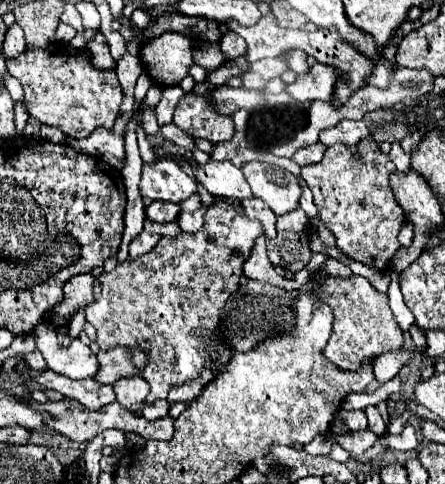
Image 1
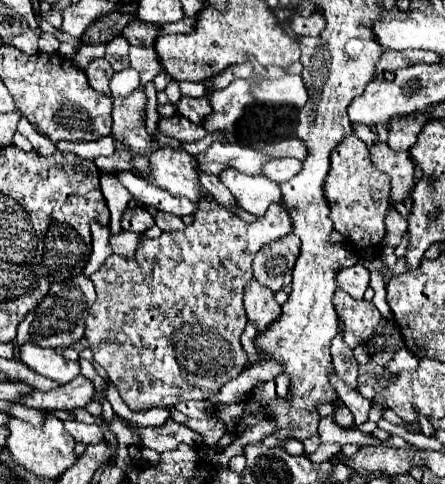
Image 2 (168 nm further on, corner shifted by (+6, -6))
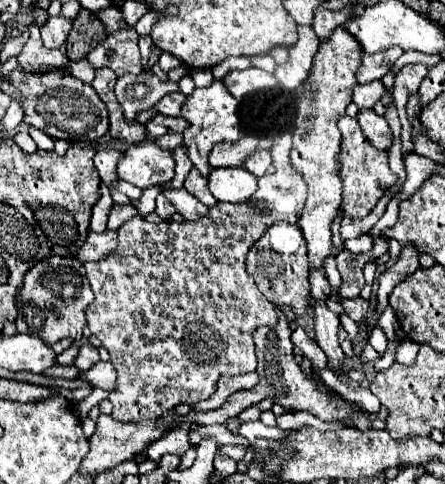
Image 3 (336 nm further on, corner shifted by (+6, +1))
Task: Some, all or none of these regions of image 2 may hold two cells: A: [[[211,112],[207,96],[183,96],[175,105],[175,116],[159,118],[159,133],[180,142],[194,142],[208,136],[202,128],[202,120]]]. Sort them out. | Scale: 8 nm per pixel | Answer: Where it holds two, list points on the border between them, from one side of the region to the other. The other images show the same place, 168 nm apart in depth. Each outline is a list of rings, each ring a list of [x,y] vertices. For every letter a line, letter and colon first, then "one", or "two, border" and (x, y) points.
A: two, border (175, 115), (183, 115), (194, 123), (200, 124)

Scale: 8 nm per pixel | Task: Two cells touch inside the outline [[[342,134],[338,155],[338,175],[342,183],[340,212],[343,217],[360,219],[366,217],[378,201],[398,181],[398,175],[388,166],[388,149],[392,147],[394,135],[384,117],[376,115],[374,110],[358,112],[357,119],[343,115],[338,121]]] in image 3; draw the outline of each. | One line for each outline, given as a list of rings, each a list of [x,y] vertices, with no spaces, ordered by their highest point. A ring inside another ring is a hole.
[[[365,109],[358,112],[358,124],[366,140],[379,151],[388,152],[392,147],[394,135],[384,117],[376,115],[374,110]]]
[[[343,115],[338,121],[338,129],[342,134],[338,155],[338,175],[342,183],[340,212],[343,217],[360,219],[366,217],[378,201],[398,181],[398,175],[388,166],[388,154],[379,151],[366,140],[357,119]]]

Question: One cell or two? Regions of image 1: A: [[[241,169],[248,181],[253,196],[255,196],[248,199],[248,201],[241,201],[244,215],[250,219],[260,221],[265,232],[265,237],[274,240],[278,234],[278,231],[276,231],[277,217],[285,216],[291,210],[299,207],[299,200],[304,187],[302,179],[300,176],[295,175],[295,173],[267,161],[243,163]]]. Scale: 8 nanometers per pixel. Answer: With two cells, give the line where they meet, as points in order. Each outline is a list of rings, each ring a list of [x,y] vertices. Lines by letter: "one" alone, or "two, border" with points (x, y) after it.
A: two, border (255, 197), (262, 200), (277, 216)

